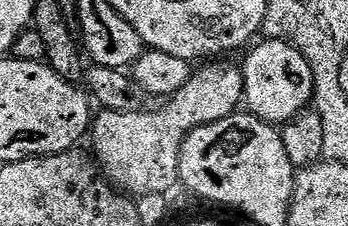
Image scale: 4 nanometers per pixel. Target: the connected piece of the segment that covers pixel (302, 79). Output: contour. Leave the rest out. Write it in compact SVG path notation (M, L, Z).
M262 40L242 62L244 102L248 112L266 123L285 125L304 112L313 100L314 79L310 63L288 40Z

